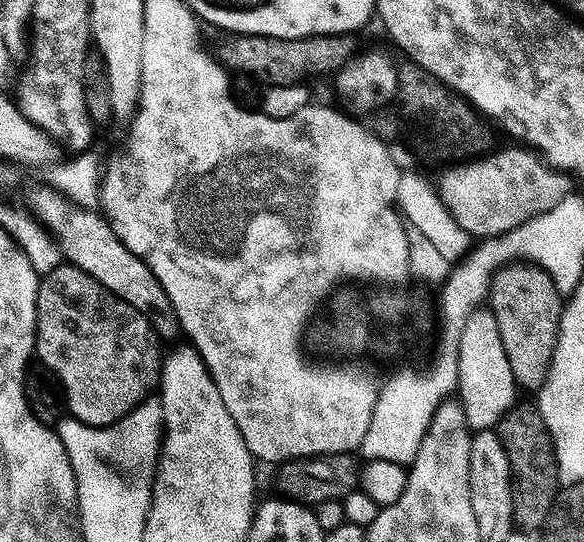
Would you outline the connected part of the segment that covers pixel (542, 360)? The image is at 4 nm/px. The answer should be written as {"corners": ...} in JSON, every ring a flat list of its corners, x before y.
{"corners":[[530,263,504,265,491,279,487,305,495,315,495,323,499,323,499,339,503,339,511,375,515,375,522,390,540,390,557,346,563,308,563,297,555,289,551,275]]}

